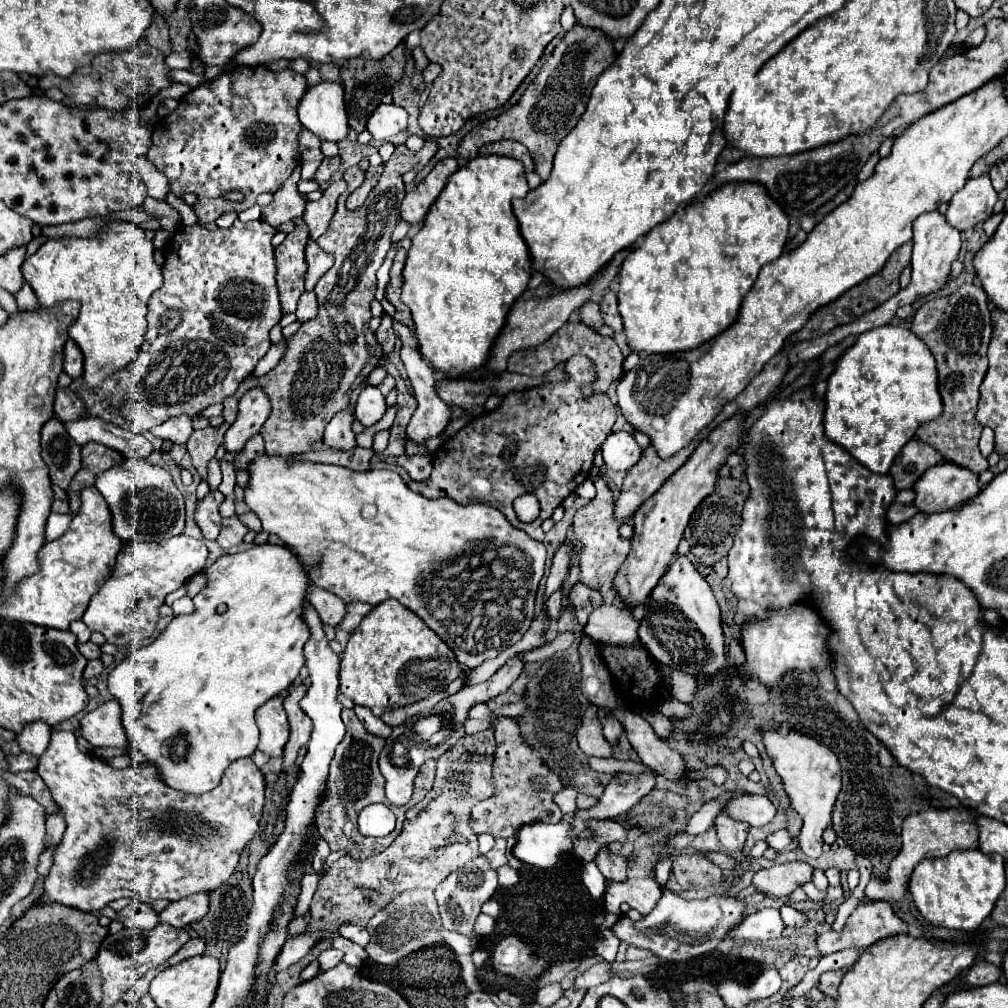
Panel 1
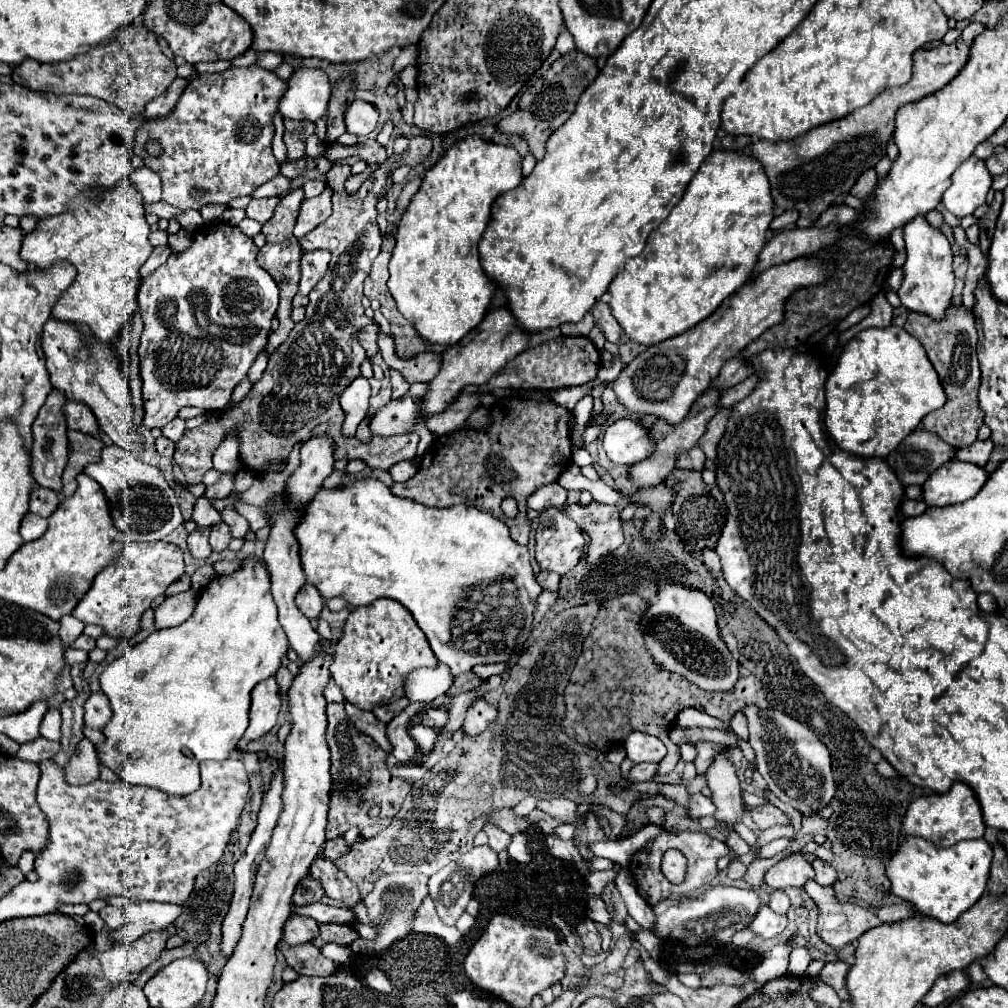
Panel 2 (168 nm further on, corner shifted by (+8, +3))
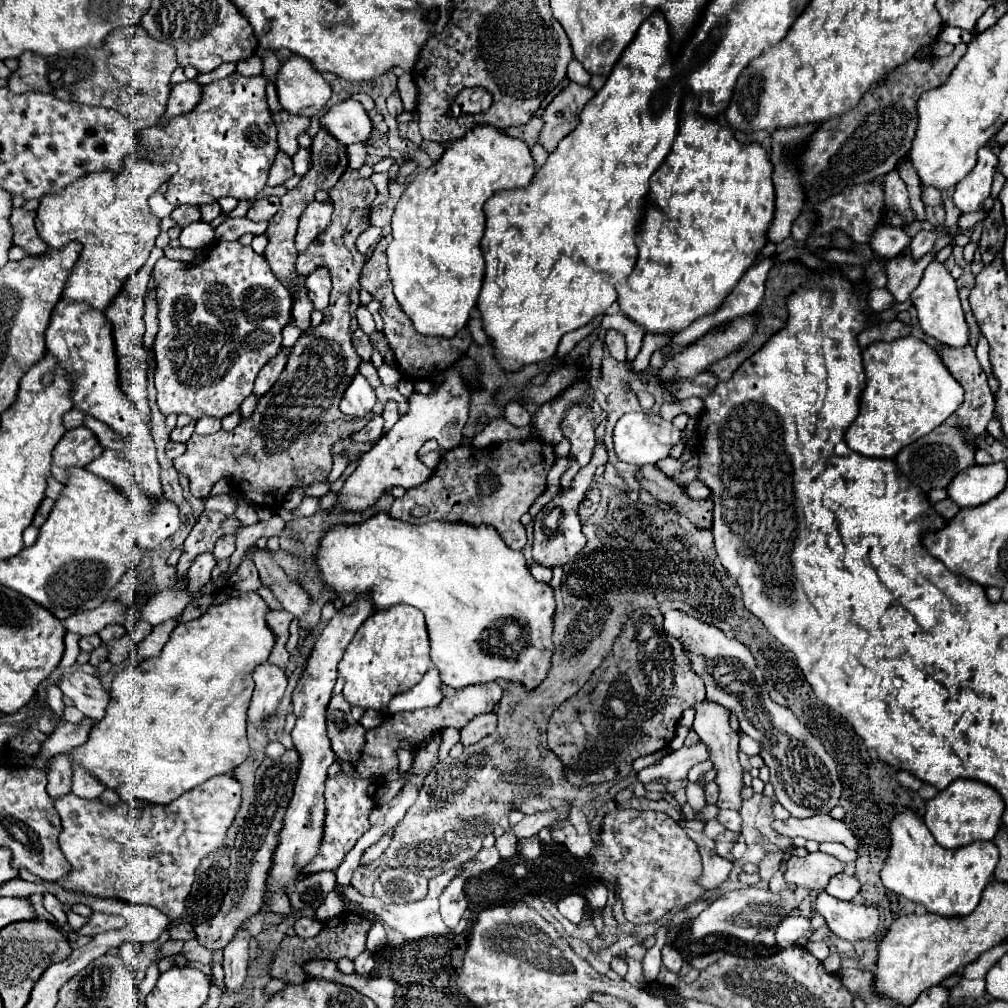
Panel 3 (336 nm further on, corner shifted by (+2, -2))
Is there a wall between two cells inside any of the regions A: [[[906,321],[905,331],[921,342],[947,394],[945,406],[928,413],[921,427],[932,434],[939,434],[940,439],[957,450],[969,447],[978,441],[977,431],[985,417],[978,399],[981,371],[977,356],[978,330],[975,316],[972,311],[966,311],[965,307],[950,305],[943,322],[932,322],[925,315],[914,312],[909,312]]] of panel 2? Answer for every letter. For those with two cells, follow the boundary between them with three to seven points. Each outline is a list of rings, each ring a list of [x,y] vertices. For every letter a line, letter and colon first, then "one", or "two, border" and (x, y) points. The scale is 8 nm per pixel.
A: one

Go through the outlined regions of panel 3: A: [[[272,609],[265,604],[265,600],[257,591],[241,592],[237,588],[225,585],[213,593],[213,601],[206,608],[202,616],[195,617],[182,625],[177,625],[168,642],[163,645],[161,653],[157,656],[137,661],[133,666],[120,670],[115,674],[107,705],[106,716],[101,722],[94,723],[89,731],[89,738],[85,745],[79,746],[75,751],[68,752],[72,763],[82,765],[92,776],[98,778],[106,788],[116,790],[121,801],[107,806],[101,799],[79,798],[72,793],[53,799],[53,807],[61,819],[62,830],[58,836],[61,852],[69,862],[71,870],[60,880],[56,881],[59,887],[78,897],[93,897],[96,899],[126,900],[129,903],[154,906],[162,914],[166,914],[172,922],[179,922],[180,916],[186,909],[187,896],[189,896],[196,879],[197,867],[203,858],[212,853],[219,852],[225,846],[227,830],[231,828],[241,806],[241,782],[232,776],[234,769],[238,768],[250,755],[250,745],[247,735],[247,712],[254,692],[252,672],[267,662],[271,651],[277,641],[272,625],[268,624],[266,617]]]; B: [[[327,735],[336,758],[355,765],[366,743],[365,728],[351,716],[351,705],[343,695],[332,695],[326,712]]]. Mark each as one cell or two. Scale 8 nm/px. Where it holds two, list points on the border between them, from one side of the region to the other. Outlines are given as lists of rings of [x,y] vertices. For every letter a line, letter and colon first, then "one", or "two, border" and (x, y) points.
A: two, border (231, 773), (211, 776), (169, 803), (138, 800), (132, 804), (122, 799)
B: one

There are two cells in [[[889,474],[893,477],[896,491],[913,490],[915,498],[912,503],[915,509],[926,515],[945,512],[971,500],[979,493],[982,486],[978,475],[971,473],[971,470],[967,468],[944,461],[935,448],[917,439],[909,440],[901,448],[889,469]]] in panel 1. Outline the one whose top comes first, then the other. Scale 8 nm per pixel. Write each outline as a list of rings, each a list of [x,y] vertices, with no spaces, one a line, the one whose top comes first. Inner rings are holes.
[[[911,439],[897,453],[889,474],[893,477],[896,491],[912,489],[928,468],[943,462],[944,459],[935,448],[920,440]]]
[[[944,461],[943,463],[931,466],[928,468],[921,478],[912,486],[915,494],[913,504],[919,513],[926,515],[945,512],[951,508],[971,500],[973,496],[979,493],[981,483],[978,475],[971,473],[971,470],[962,466],[953,465],[951,462]]]

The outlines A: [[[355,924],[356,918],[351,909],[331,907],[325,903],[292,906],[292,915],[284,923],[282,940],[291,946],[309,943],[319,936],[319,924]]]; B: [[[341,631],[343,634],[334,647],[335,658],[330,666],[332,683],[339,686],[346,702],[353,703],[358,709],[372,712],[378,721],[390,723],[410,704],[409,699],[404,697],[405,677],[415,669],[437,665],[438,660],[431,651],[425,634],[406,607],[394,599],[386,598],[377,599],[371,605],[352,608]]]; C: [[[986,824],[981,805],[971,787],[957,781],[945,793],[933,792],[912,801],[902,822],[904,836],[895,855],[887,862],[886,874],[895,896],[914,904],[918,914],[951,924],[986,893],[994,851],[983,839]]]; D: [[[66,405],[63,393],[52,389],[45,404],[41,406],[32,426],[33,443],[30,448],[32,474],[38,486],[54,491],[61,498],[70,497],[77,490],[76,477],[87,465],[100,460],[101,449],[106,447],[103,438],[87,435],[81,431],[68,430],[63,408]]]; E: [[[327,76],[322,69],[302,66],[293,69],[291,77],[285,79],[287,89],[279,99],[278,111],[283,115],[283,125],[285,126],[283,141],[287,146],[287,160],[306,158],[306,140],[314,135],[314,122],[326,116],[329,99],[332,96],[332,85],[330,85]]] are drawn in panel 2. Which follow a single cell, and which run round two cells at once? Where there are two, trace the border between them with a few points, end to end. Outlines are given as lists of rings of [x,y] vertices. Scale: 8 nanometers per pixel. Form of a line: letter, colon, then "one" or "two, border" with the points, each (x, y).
A: two, border (292, 914), (310, 916), (318, 924)
B: two, border (403, 696), (391, 702), (378, 705), (372, 712)
C: two, border (905, 835), (922, 836), (941, 847), (950, 846), (960, 840), (982, 838)
D: two, border (68, 430), (66, 432), (67, 459), (61, 474), (61, 494)
E: two, border (283, 118), (305, 119), (313, 122)

